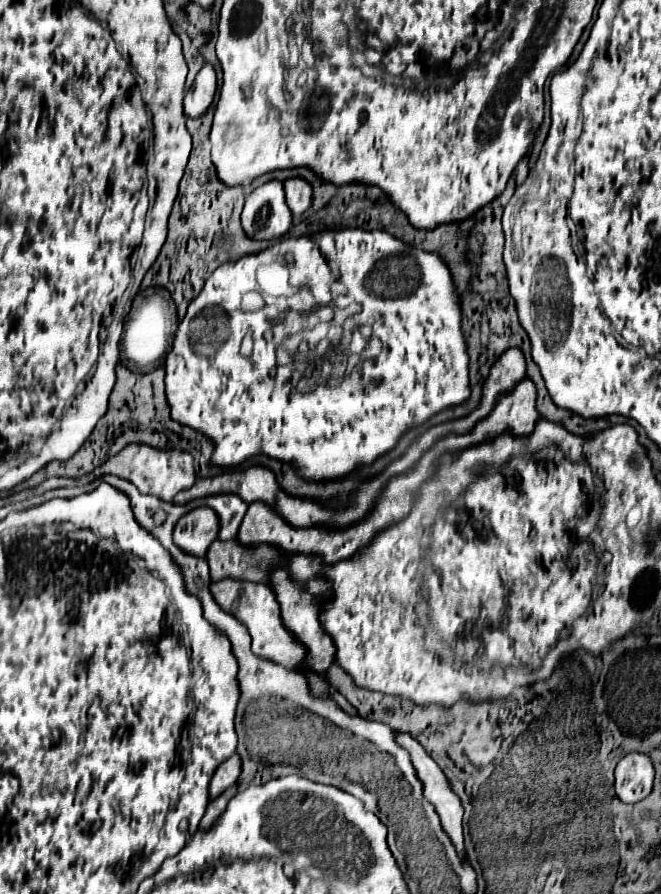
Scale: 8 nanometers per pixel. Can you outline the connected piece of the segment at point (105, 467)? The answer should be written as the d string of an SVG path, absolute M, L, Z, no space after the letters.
M128 444L124 446L116 456L108 458L102 466L98 466L90 476L102 476L102 474L116 474L120 478L130 480L132 484L138 486L138 490L142 490L144 494L158 494L158 498L172 502L174 496L196 484L198 474L194 468L194 456L190 452L182 452L182 450L160 450L148 444Z

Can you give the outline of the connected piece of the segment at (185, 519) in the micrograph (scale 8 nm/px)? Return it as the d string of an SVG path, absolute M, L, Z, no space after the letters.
M200 506L178 520L174 528L174 544L182 550L190 550L190 554L204 556L210 544L218 538L218 532L218 514L208 506Z

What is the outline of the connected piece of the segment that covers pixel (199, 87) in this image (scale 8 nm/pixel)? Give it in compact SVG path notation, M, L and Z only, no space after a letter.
M204 64L202 70L198 72L190 92L184 98L186 116L192 116L192 118L202 116L208 110L208 106L212 104L214 94L216 94L216 74L210 64Z

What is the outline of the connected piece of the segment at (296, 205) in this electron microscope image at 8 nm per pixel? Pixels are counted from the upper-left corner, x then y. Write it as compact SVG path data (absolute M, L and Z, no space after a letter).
M290 178L284 182L284 192L286 192L286 202L292 210L292 214L304 214L312 206L314 190L310 182L304 178Z

